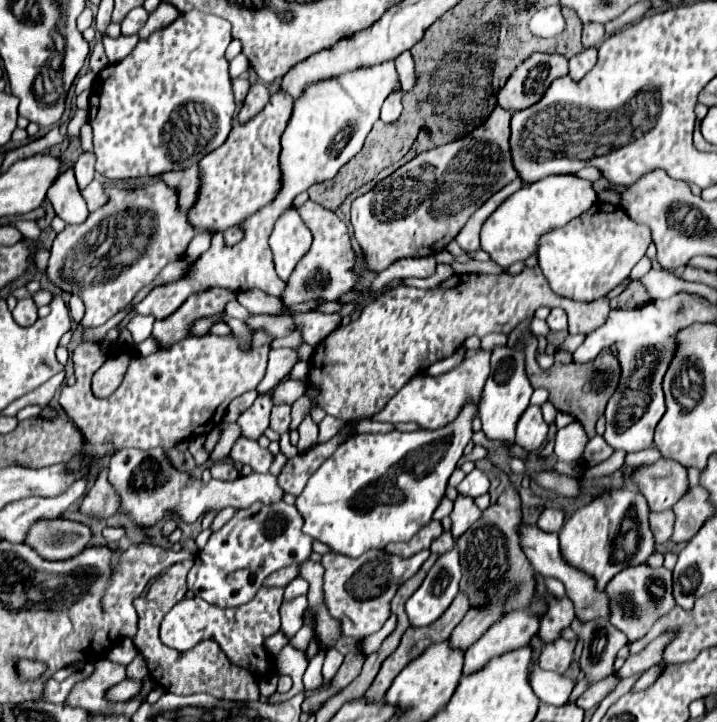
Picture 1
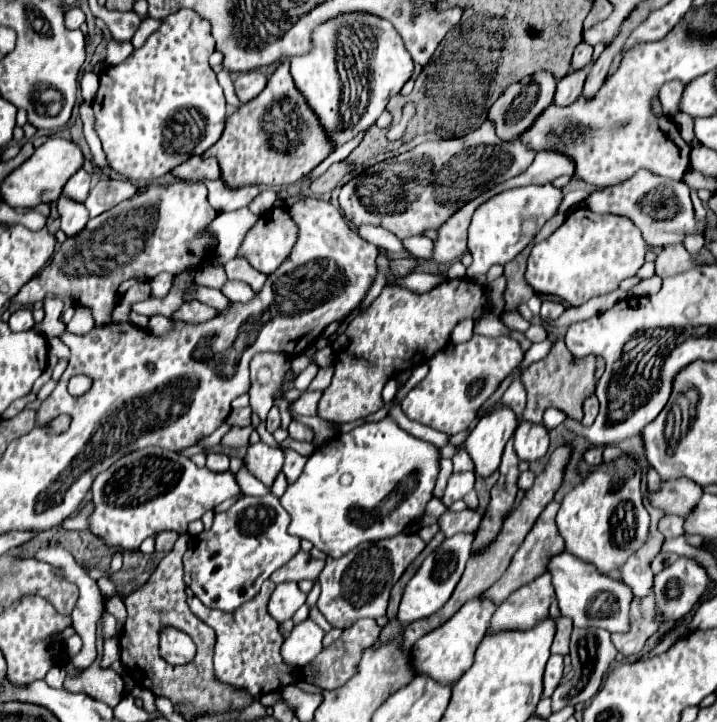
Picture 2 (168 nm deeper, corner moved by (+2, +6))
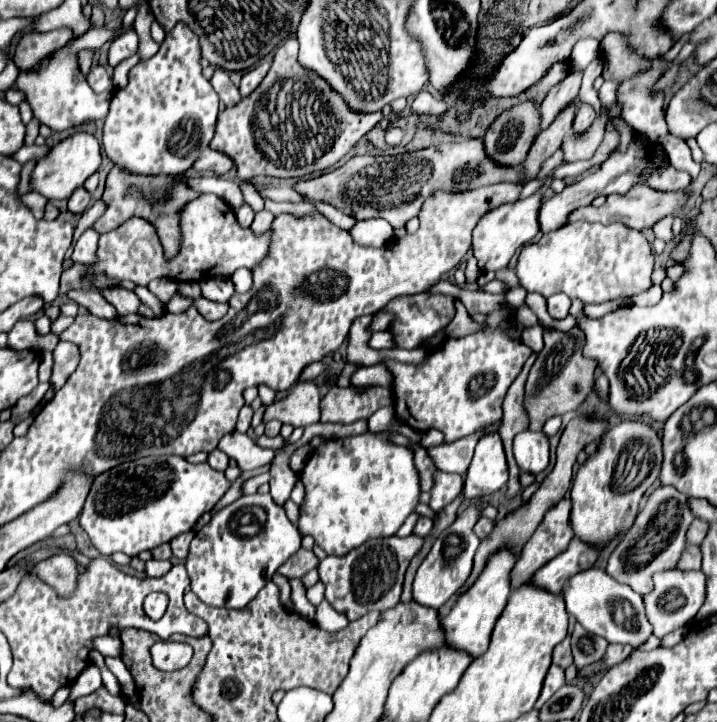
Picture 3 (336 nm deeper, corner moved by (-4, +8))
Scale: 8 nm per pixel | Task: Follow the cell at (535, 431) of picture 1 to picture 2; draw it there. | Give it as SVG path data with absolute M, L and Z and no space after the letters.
M520 420L514 432L514 450L520 460L534 462L548 450L548 430L542 424Z

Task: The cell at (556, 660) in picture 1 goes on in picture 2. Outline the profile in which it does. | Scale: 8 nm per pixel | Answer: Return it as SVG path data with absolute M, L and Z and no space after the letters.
M552 654L548 664L546 664L546 672L544 672L544 696L552 696L552 692L556 690L560 678L562 678L562 656L560 654Z

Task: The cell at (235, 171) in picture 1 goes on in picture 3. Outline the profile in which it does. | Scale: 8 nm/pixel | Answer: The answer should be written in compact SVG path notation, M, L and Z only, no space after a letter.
M290 34L282 40L274 52L272 68L262 84L246 98L242 98L234 106L226 106L216 120L216 134L212 138L212 148L228 154L236 168L240 180L250 180L252 176L272 176L272 178L300 178L316 170L326 170L334 166L340 158L344 158L352 146L358 144L362 136L366 136L380 120L382 112L356 112L346 100L330 88L330 84L316 76L316 72L304 68L298 60L298 40Z

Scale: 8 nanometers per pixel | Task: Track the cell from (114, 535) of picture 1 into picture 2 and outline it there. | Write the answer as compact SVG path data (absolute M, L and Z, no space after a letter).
M102 618L98 620L98 632L96 632L96 650L98 656L80 676L66 678L64 686L66 690L84 692L96 700L106 702L108 706L116 706L126 696L126 682L120 674L116 674L112 668L102 668L102 652L104 652L104 636L102 636Z

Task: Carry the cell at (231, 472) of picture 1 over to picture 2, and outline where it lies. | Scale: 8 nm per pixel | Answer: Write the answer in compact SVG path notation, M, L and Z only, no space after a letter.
M210 452L208 454L208 462L206 462L206 468L212 470L212 472L226 472L230 466L230 456L224 454L224 452Z

